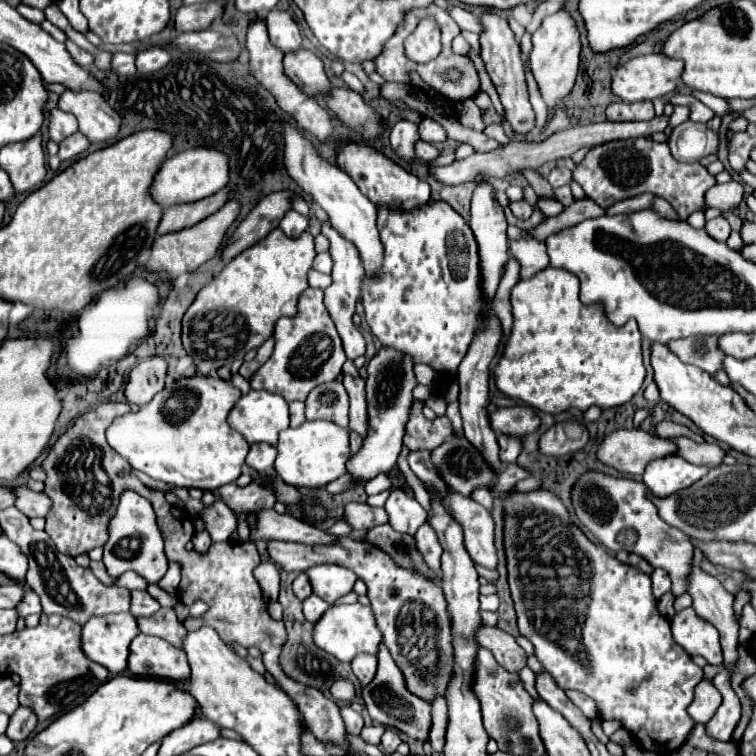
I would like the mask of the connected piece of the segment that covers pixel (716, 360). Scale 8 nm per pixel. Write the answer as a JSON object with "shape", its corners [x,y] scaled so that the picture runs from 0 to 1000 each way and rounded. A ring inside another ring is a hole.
{"shape":[[[911,444],[888,450],[885,463],[890,463],[906,481],[922,484],[940,497],[946,497],[956,487],[959,466],[951,460],[951,444]]]}

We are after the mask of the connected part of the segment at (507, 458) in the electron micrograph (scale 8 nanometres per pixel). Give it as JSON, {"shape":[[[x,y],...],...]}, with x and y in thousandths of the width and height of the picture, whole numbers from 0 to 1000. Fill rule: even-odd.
{"shape":[[[657,574],[657,585],[663,590],[663,611],[665,614],[679,614],[684,611],[689,595],[692,595],[692,587],[687,579],[679,579],[679,577],[671,577],[671,574]]]}

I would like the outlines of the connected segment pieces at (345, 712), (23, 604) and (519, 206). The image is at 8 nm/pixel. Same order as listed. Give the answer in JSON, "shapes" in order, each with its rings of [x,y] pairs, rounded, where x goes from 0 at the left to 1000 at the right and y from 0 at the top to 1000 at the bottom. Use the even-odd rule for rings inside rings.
{"shapes":[[[[451,934],[451,947],[456,952],[456,960],[459,960],[459,968],[464,974],[475,974],[478,966],[480,966],[480,950],[475,942],[470,942],[464,934]]],[[[44,780],[33,783],[30,791],[28,791],[28,796],[22,799],[22,810],[25,810],[25,815],[30,815],[30,817],[38,815],[38,812],[54,812],[52,788],[49,788]]],[[[694,265],[676,267],[676,278],[679,278],[679,283],[681,283],[687,291],[697,291],[697,288],[702,286],[702,280],[705,280],[702,270],[700,270],[700,267],[694,267]]]]}

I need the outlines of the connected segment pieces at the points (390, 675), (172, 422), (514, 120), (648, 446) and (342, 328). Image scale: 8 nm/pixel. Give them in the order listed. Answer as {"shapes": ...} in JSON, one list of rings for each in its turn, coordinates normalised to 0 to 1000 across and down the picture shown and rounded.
{"shapes":[[[[507,849],[501,854],[499,868],[501,868],[499,892],[496,892],[493,902],[480,910],[480,926],[483,926],[483,937],[485,937],[488,947],[507,960],[520,960],[520,963],[525,963],[525,966],[530,966],[530,968],[536,968],[536,971],[541,971],[552,979],[565,979],[567,963],[570,963],[570,937],[567,937],[567,931],[538,913],[536,894],[528,886],[528,881],[522,878],[515,857]]],[[[253,497],[253,500],[224,500],[221,511],[184,545],[155,550],[142,569],[144,590],[157,598],[179,622],[197,627],[202,635],[213,635],[231,643],[282,648],[303,640],[319,630],[329,587],[319,574],[308,574],[300,558],[303,545],[319,526],[316,513],[290,497]]],[[[644,16],[636,21],[636,29],[642,34],[642,42],[636,45],[636,77],[642,79],[644,95],[657,116],[657,124],[668,140],[668,153],[676,161],[681,175],[700,175],[708,167],[708,151],[705,143],[700,138],[697,130],[697,111],[694,111],[694,101],[692,101],[692,82],[689,82],[689,69],[687,69],[687,58],[679,50],[679,42],[671,32],[668,24],[663,24],[660,19]]],[[[816,569],[806,574],[790,595],[790,603],[835,630],[848,630],[861,608],[896,601],[896,587],[880,579],[869,579],[851,569]]],[[[435,294],[425,296],[425,310],[435,317],[435,336],[440,341],[440,360],[438,360],[438,378],[430,384],[430,405],[446,431],[446,439],[454,450],[454,460],[462,476],[470,476],[472,471],[483,468],[483,447],[478,444],[478,439],[470,434],[467,429],[467,413],[470,413],[470,399],[475,397],[475,378],[478,378],[478,365],[480,365],[480,349],[472,333],[472,325],[467,325],[467,320],[462,320],[459,315],[454,315]]]]}

